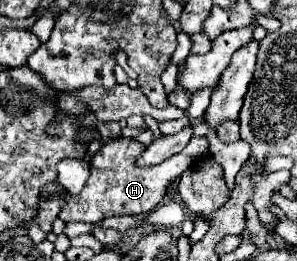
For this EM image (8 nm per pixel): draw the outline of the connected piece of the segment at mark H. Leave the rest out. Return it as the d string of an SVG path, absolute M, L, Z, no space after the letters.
M123 137L109 139L105 147L89 159L91 175L81 193L69 195L59 183L51 183L43 187L39 195L51 195L51 193L63 195L63 207L57 215L61 221L99 223L113 215L139 215L139 213L149 215L163 201L165 193L181 177L181 173L187 171L187 167L191 167L195 157L203 157L209 151L209 143L205 137L193 137L191 143L187 143L187 147L181 153L173 155L171 159L165 159L155 167L135 167L139 151L143 151L143 145L135 145Z

